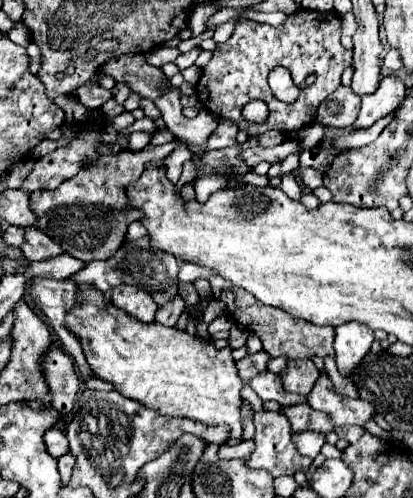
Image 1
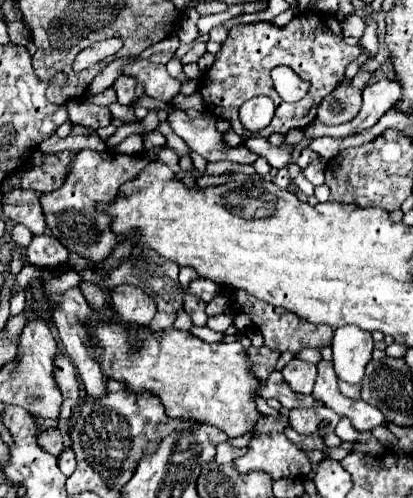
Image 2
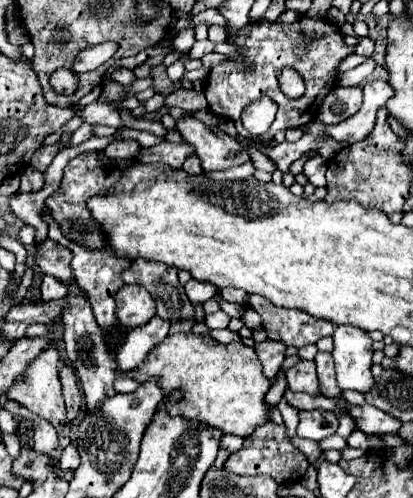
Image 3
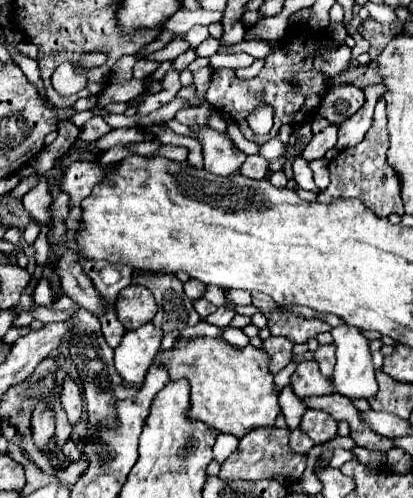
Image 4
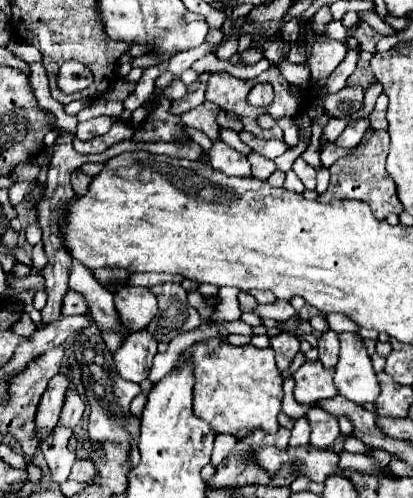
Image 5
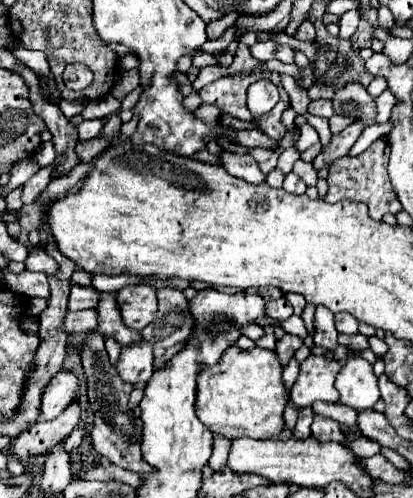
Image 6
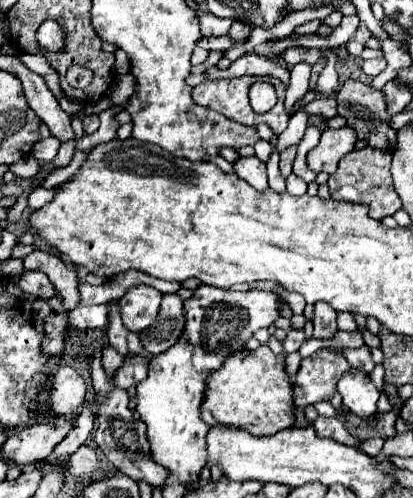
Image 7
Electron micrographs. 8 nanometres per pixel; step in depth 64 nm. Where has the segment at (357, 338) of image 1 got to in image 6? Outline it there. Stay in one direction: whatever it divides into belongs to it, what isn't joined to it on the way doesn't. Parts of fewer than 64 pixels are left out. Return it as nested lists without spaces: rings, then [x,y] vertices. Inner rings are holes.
[[[352,354],[336,376],[336,390],[340,392],[340,402],[358,410],[372,408],[380,400],[378,378],[372,372],[372,364],[360,354]]]

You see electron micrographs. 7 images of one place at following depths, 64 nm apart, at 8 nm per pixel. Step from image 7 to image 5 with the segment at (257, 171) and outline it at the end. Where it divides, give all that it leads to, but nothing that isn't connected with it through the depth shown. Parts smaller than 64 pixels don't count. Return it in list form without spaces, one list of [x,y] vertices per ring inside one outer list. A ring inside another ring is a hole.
[[[222,140],[212,142],[212,148],[208,150],[208,164],[226,176],[252,177],[251,165],[246,156],[226,146]]]

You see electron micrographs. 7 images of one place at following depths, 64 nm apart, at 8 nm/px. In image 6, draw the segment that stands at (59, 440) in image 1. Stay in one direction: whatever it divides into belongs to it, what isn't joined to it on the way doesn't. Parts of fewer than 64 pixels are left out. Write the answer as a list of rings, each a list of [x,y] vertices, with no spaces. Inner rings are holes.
[[[58,372],[46,386],[42,394],[42,406],[40,414],[42,420],[54,420],[60,416],[60,412],[76,398],[78,392],[78,380],[72,372]]]

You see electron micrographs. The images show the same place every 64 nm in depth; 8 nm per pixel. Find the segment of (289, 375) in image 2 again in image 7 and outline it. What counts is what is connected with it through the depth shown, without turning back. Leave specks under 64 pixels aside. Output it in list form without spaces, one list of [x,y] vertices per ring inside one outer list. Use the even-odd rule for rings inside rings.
[[[318,350],[304,358],[298,374],[294,376],[294,404],[304,408],[322,400],[328,400],[336,408],[342,408],[342,398],[336,390],[336,382],[350,364],[344,356],[330,350]]]

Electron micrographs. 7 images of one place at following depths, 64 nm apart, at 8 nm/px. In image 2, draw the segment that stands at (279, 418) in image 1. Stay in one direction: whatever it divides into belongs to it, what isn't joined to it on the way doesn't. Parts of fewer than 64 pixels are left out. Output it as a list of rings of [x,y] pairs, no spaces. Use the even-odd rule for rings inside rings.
[[[280,414],[280,416],[260,416],[256,422],[256,432],[254,438],[248,444],[248,454],[234,460],[236,468],[240,472],[252,472],[252,470],[262,470],[268,472],[272,476],[272,480],[280,480],[280,478],[296,478],[302,480],[312,472],[312,464],[308,460],[308,456],[298,450],[284,434],[284,428],[288,426],[288,416]]]

